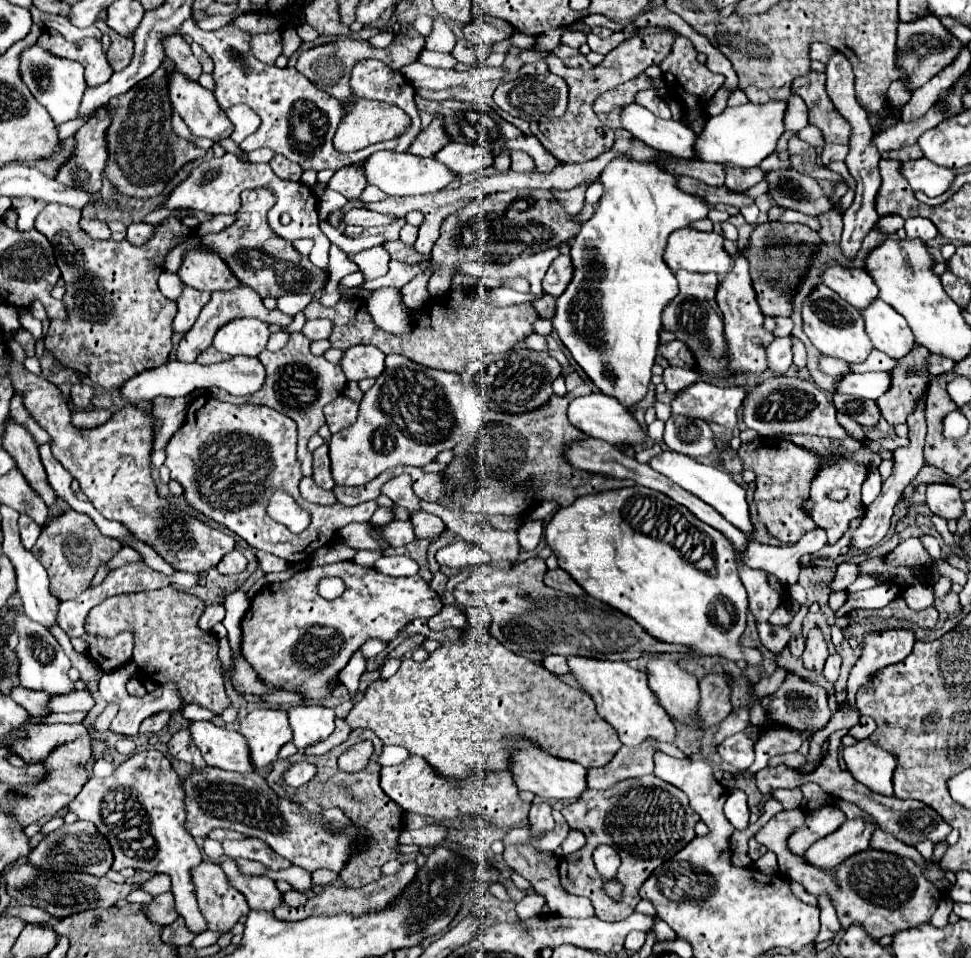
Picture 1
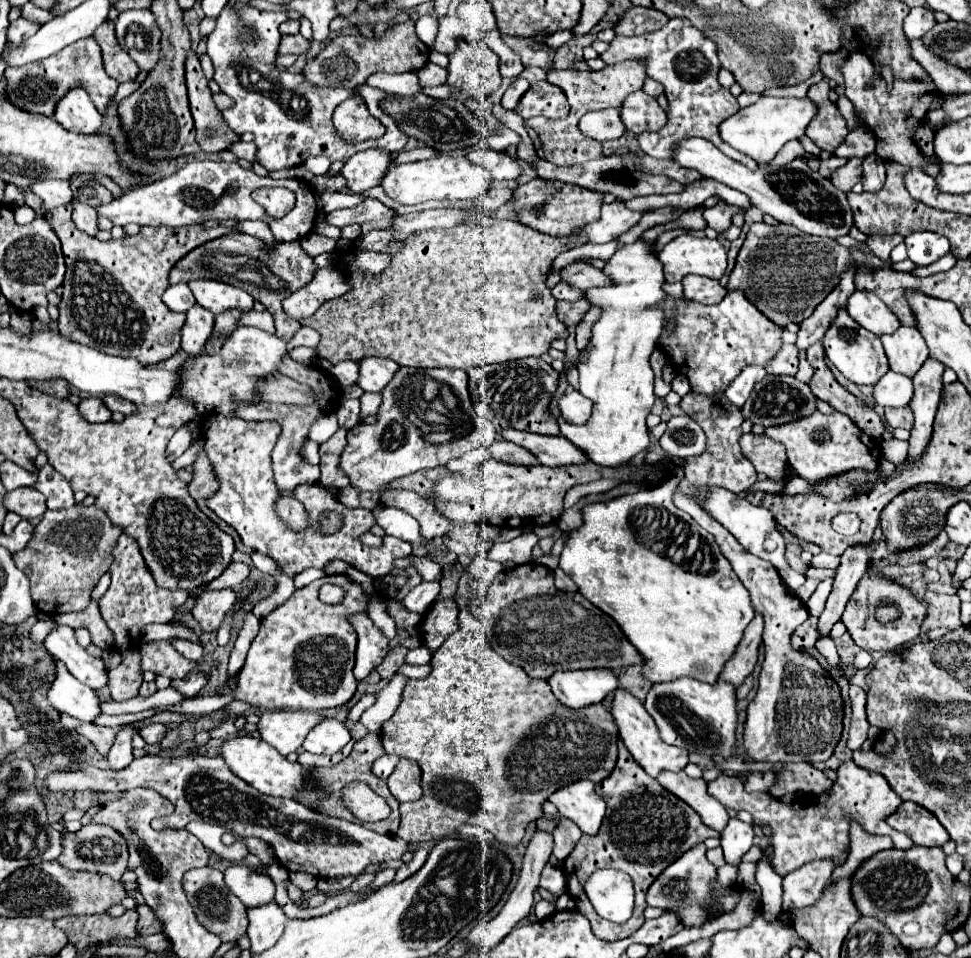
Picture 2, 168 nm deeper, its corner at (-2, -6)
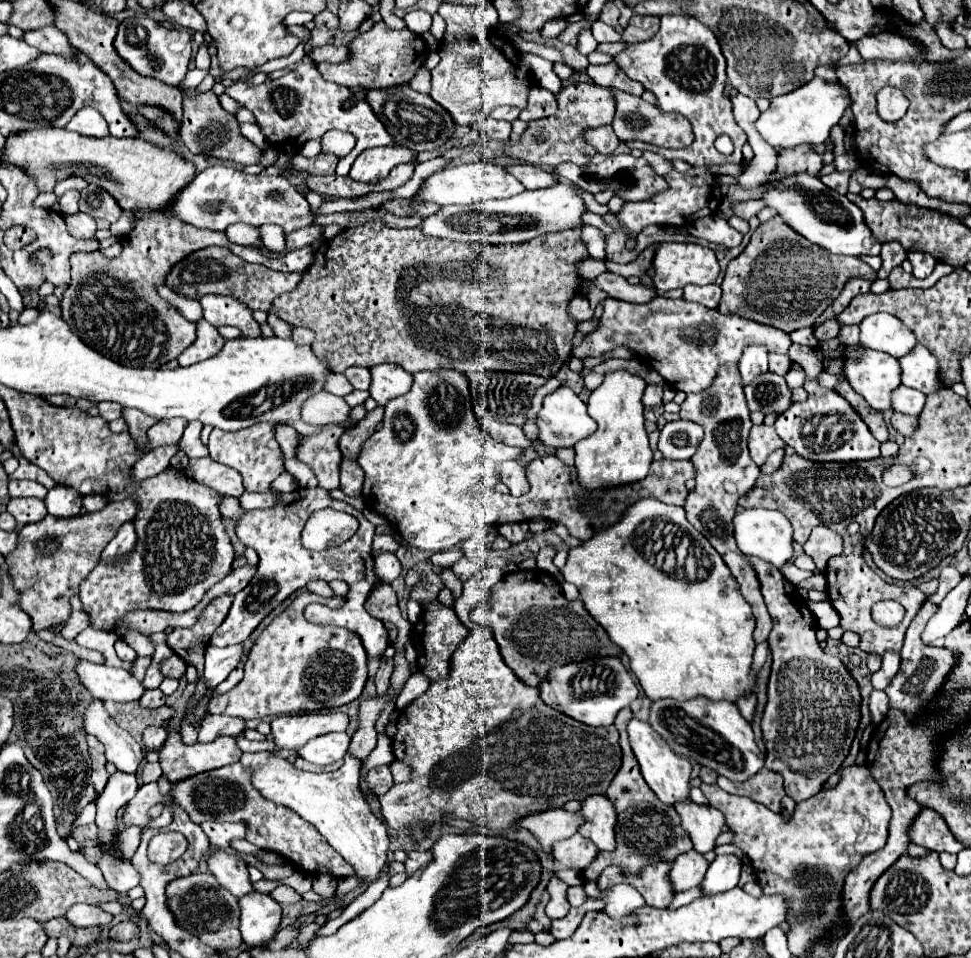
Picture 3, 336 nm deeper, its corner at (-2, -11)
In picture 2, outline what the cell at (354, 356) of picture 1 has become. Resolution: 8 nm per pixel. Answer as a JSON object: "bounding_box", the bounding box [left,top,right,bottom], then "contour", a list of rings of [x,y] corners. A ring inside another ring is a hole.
{"bounding_box":[358,358,400,392],"contour":[[[364,358],[360,360],[360,378],[358,386],[364,392],[382,392],[388,382],[394,378],[400,366],[386,358]]]}

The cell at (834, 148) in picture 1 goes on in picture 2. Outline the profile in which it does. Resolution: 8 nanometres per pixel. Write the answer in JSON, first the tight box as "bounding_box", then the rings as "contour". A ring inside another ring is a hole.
{"bounding_box":[820,156,846,178],"contour":[[[832,156],[832,158],[828,158],[828,160],[822,160],[820,162],[820,174],[824,176],[824,178],[830,178],[832,176],[832,172],[836,170],[836,168],[840,168],[840,166],[844,166],[846,164],[846,158],[838,158],[838,156]]]}

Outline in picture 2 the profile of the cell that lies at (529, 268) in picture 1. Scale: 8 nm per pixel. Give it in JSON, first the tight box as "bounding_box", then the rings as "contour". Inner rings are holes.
{"bounding_box":[584,200,644,244],"contour":[[[616,200],[612,204],[602,206],[602,216],[598,222],[592,222],[584,228],[584,234],[588,234],[588,240],[592,244],[606,244],[614,236],[622,236],[628,228],[632,228],[644,212],[630,210],[622,200]]]}

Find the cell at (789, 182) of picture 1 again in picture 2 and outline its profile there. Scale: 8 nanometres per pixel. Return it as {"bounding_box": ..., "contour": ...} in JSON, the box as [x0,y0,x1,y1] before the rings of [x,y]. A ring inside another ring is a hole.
{"bounding_box":[676,138,854,238],"contour":[[[690,138],[678,144],[676,148],[676,160],[684,168],[698,170],[702,176],[724,182],[740,192],[744,192],[752,206],[762,210],[764,214],[774,216],[782,224],[792,224],[804,234],[824,236],[824,238],[838,238],[850,232],[854,226],[854,214],[848,204],[848,198],[844,192],[834,188],[834,184],[828,178],[822,178],[818,172],[810,170],[806,160],[796,158],[790,164],[782,168],[774,166],[760,166],[756,170],[750,170],[742,166],[740,162],[724,156],[712,142],[702,138]]]}

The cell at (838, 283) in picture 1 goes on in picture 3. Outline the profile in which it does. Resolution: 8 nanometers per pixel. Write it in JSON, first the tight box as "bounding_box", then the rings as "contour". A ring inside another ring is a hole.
{"bounding_box":[858,313,916,357],"contour":[[[888,313],[868,315],[858,327],[860,343],[888,355],[902,357],[916,345],[916,337],[912,335],[912,331],[904,323],[900,323],[900,319]]]}

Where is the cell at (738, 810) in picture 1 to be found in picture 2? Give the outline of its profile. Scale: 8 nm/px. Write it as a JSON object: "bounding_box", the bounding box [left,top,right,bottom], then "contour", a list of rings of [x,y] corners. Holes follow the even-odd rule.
{"bounding_box":[722,818,754,866],"contour":[[[730,818],[728,826],[722,832],[722,852],[726,864],[738,866],[742,856],[752,848],[752,838],[754,838],[752,824],[744,824],[736,818]]]}

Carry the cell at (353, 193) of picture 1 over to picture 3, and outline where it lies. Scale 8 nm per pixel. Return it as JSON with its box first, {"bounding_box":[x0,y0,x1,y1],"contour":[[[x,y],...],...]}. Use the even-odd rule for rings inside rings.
{"bounding_box":[348,145,414,183],"contour":[[[400,145],[366,149],[360,153],[360,157],[356,157],[348,177],[362,183],[380,183],[380,179],[386,179],[392,167],[410,161],[414,161],[414,153]]]}

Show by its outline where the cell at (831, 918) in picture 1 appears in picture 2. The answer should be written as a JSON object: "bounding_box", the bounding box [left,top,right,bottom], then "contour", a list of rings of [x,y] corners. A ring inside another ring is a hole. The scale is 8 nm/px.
{"bounding_box":[832,822,894,880],"contour":[[[852,822],[852,852],[848,856],[846,866],[840,866],[834,870],[832,880],[840,878],[840,876],[850,876],[850,872],[854,872],[854,868],[858,868],[866,858],[870,858],[872,854],[880,852],[880,850],[888,850],[894,848],[892,838],[888,836],[874,836],[874,834],[864,834],[854,822]]]}

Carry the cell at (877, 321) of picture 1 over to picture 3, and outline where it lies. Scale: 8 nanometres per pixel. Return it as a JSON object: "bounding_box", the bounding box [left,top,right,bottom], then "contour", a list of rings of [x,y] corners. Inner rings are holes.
{"bounding_box":[898,343,942,395],"contour":[[[920,343],[908,355],[900,357],[898,363],[902,369],[902,385],[918,389],[924,395],[930,395],[942,387],[938,379],[938,361]]]}

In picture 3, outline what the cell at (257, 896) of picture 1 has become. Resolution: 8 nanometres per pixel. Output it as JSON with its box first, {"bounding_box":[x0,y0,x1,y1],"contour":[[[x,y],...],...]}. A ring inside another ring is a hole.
{"bounding_box":[208,851,254,897],"contour":[[[218,851],[208,859],[208,869],[218,879],[218,883],[226,887],[234,897],[244,897],[254,893],[254,887],[248,875],[248,865],[240,857]]]}

